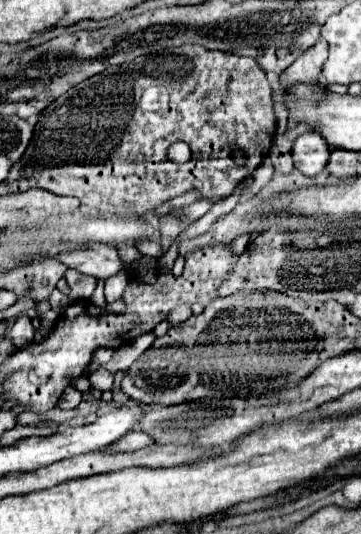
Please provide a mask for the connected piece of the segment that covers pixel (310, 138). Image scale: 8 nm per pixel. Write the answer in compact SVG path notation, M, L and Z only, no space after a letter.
M306 132L298 136L292 144L294 166L306 176L322 174L328 158L330 158L330 148L324 140L320 140L318 132Z

